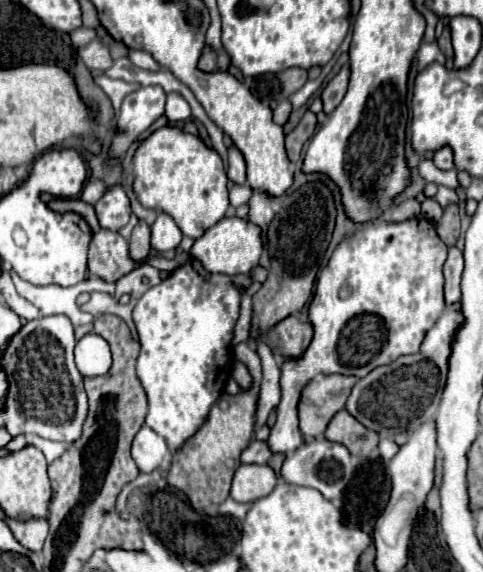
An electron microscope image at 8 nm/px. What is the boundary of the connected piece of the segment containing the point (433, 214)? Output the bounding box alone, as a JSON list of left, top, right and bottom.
[422,198,442,222]

